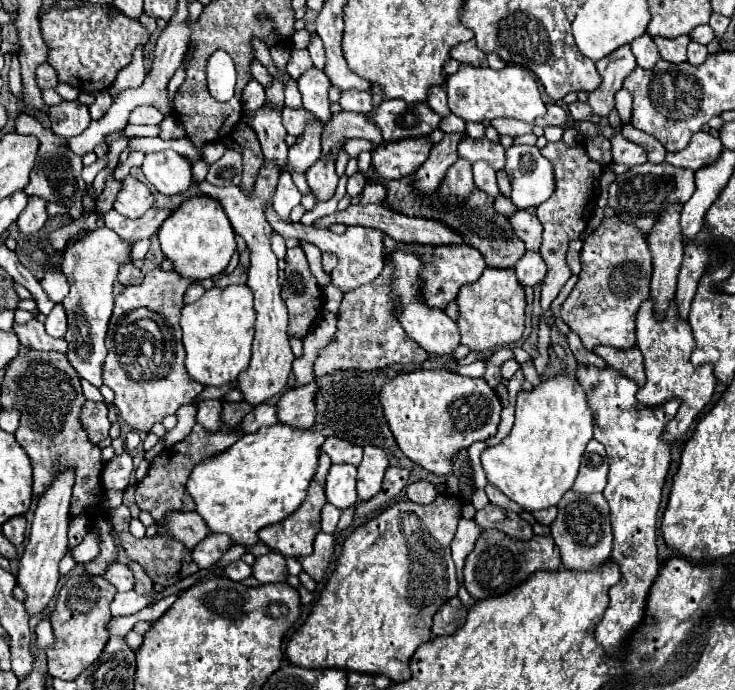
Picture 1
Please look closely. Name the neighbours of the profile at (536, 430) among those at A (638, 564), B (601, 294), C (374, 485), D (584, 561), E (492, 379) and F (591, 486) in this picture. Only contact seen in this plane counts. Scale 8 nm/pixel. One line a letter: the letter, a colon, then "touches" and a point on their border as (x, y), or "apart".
A: touches (588, 404)
B: apart
C: apart
D: touches (563, 495)
E: apart
F: touches (580, 462)

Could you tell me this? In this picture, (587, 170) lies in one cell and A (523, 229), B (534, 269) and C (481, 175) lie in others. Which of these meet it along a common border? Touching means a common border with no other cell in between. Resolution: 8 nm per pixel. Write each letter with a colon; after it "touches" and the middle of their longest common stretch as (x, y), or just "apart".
A: touches (542, 231)
B: touches (545, 263)
C: apart

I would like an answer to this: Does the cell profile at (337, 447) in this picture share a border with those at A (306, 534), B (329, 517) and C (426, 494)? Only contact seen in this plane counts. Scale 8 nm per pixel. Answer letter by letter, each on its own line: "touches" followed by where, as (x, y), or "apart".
A: touches (327, 455)
B: apart
C: apart

